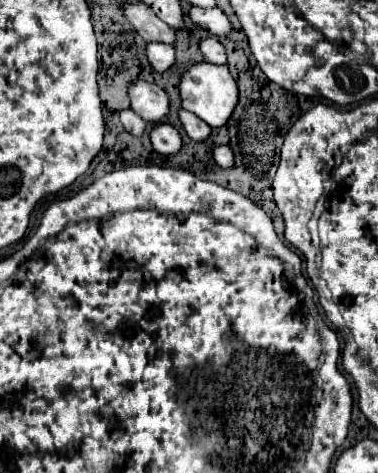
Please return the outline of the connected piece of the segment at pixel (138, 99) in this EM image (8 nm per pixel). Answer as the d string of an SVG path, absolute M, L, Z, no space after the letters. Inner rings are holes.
M136 79L128 85L130 107L144 119L160 123L168 113L168 95L154 83Z

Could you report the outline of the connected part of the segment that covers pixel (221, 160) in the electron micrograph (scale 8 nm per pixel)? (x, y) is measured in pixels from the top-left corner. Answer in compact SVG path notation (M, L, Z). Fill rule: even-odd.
M216 147L212 151L214 155L214 161L220 165L220 167L232 167L234 165L234 155L230 151L230 147Z

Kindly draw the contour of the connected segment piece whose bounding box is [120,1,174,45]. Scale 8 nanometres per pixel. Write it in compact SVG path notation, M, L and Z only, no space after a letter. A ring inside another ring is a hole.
M136 1L136 3L120 3L120 7L128 23L134 27L134 31L138 31L138 35L144 41L162 41L168 45L174 43L174 29L168 27L162 19L158 19L148 5Z

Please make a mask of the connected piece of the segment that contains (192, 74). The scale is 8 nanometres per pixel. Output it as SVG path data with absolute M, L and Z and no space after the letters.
M210 61L192 63L182 75L178 91L180 91L182 107L192 111L194 115L198 115L210 127L224 125L230 119L230 115L232 115L232 111L238 103L238 85L232 79L228 67L226 65L216 65L216 63L210 63Z

